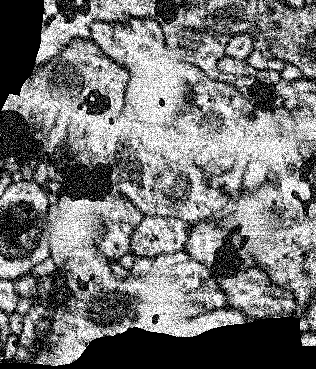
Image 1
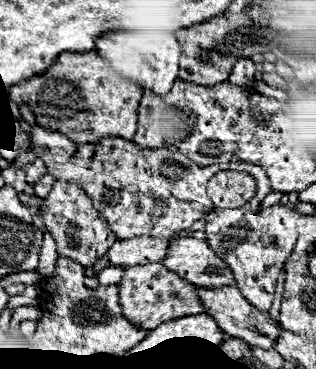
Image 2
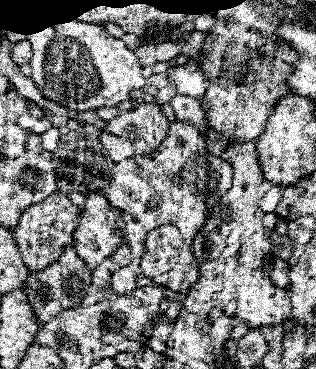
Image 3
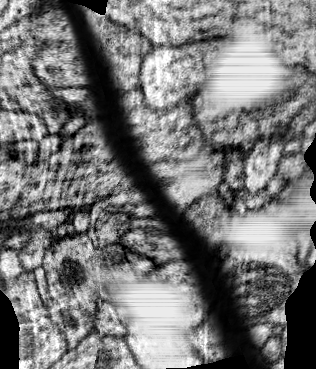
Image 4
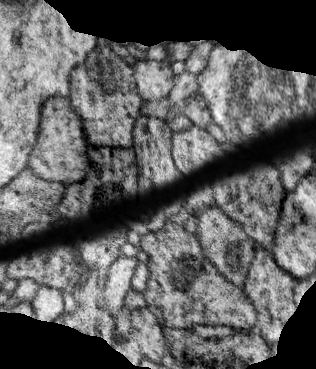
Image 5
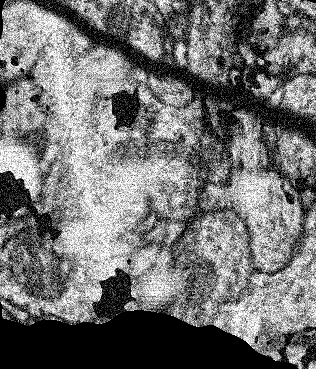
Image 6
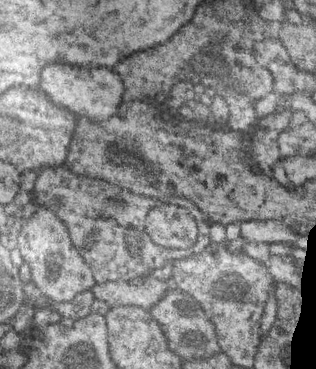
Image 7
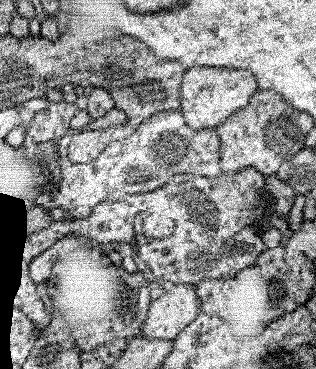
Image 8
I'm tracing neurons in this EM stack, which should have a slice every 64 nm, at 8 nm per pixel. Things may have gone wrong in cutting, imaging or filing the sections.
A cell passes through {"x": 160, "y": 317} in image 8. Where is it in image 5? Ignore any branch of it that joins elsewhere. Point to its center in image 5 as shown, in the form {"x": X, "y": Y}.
{"x": 231, "y": 250}

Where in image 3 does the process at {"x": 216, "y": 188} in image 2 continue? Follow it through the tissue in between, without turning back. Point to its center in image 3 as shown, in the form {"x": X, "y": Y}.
{"x": 162, "y": 247}

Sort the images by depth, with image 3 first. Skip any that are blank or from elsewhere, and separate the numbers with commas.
3, 6, 4, 7, 5, 2, 1, 8

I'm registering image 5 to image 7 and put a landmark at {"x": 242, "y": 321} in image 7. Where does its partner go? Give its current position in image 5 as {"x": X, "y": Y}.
{"x": 210, "y": 310}

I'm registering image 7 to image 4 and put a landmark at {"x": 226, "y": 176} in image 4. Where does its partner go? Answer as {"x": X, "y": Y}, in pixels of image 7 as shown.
{"x": 40, "y": 188}

